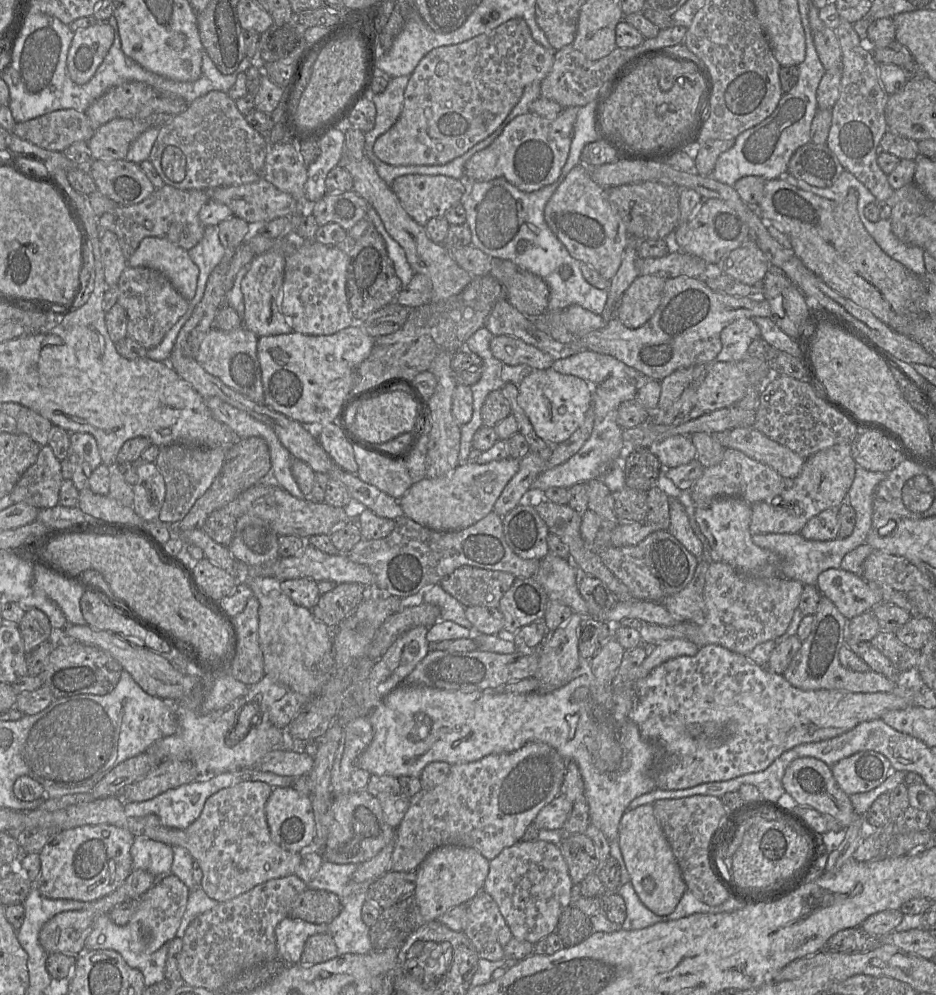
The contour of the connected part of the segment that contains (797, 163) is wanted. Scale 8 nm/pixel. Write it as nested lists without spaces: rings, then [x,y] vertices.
[[[808,142],[800,147],[788,163],[788,173],[818,188],[829,188],[844,171],[826,144]]]

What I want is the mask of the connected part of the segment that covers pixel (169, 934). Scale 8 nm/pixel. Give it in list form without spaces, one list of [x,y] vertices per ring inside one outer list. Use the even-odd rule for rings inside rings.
[[[175,875],[160,878],[138,899],[138,907],[126,925],[130,933],[130,948],[136,953],[152,954],[176,938],[186,909],[189,889]]]

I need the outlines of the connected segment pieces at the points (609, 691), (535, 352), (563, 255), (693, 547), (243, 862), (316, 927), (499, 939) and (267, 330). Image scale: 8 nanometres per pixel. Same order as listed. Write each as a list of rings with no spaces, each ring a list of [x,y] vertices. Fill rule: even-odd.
[[[683,639],[660,642],[649,647],[650,653],[646,659],[639,667],[628,671],[627,675],[621,676],[617,670],[611,687],[600,685],[588,664],[582,664],[575,677],[565,686],[546,694],[536,691],[511,694],[501,690],[464,693],[402,683],[369,714],[373,739],[360,755],[358,765],[372,776],[420,777],[425,766],[431,762],[447,762],[450,765],[473,762],[488,755],[513,752],[528,743],[542,742],[556,749],[564,759],[576,762],[584,781],[590,823],[598,827],[609,841],[613,841],[618,839],[619,824],[629,803],[655,789],[654,767],[658,748],[653,748],[641,737],[638,727],[630,719],[636,682],[669,659],[696,655],[699,648],[695,643]]]
[[[510,335],[493,336],[490,349],[495,358],[511,366],[526,364],[533,369],[547,369],[554,363],[548,353]]]
[[[594,101],[579,107],[570,152],[559,178],[554,183],[533,192],[524,192],[504,178],[480,182],[466,180],[466,191],[460,200],[466,211],[466,224],[472,235],[471,245],[492,258],[510,260],[541,277],[550,289],[548,311],[558,311],[576,304],[595,314],[602,314],[608,299],[608,290],[598,289],[585,280],[580,267],[582,261],[569,254],[544,218],[548,200],[567,174],[581,163],[581,153],[585,145],[597,141],[592,119],[593,104]],[[564,265],[572,269],[572,275],[567,280],[560,276],[560,269]]]
[[[669,498],[670,522],[668,531],[698,560],[706,559],[704,546],[692,530],[688,515],[682,504],[675,498]]]
[[[242,782],[210,796],[200,816],[186,829],[168,828],[156,815],[127,817],[124,802],[117,797],[68,806],[56,811],[35,810],[25,814],[23,829],[64,831],[85,825],[109,824],[129,831],[135,838],[142,836],[170,846],[185,848],[202,871],[200,888],[206,895],[223,903],[272,879],[295,874],[302,853],[292,853],[276,845],[270,836],[265,806],[274,788],[264,782]]]
[[[286,917],[275,928],[278,959],[287,965],[300,964],[306,940],[320,933],[329,933],[328,925]]]
[[[484,890],[466,904],[462,932],[480,959],[504,960],[504,947],[513,938],[495,900]]]
[[[268,250],[256,255],[248,265],[241,282],[244,299],[243,326],[258,337],[291,333],[293,328],[281,312],[281,289],[284,281],[286,254],[281,250]]]

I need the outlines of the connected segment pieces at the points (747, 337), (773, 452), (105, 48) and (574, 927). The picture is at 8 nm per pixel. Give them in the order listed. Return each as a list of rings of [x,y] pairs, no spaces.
[[[753,319],[733,321],[721,331],[722,349],[714,361],[727,362],[744,358],[750,343],[759,338],[760,329]]]
[[[753,427],[714,432],[711,436],[724,448],[743,452],[748,457],[769,466],[783,478],[794,479],[805,461],[805,458],[769,439]]]
[[[108,21],[74,32],[67,56],[67,69],[76,84],[87,83],[96,73],[114,41],[114,30]]]
[[[573,904],[564,909],[555,931],[565,947],[583,942],[593,932],[590,918]]]

